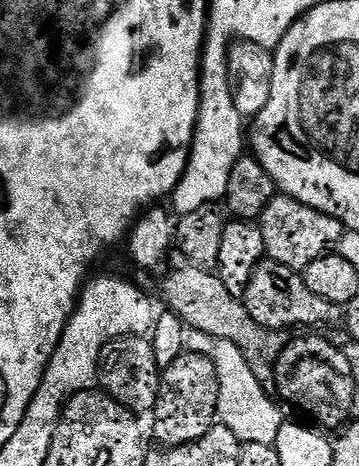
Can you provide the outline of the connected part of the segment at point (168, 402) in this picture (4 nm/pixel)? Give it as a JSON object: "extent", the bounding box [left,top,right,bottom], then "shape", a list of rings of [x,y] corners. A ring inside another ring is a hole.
{"extent":[156,352,218,446],"shape":[[[185,352],[168,365],[162,373],[160,397],[156,401],[156,437],[161,446],[189,445],[206,436],[217,424],[218,414],[218,371],[211,357]]]}

